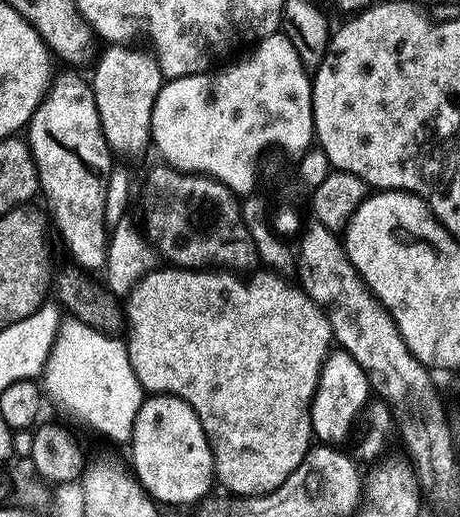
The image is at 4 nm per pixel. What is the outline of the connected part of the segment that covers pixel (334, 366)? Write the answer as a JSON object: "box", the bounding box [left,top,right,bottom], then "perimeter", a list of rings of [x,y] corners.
{"box":[311,349,373,445],"perimeter":[[[342,349],[332,350],[323,363],[319,374],[319,385],[315,390],[315,400],[311,403],[311,433],[320,444],[343,445],[351,435],[355,418],[363,411],[373,384],[367,375],[353,361],[351,354]]]}

